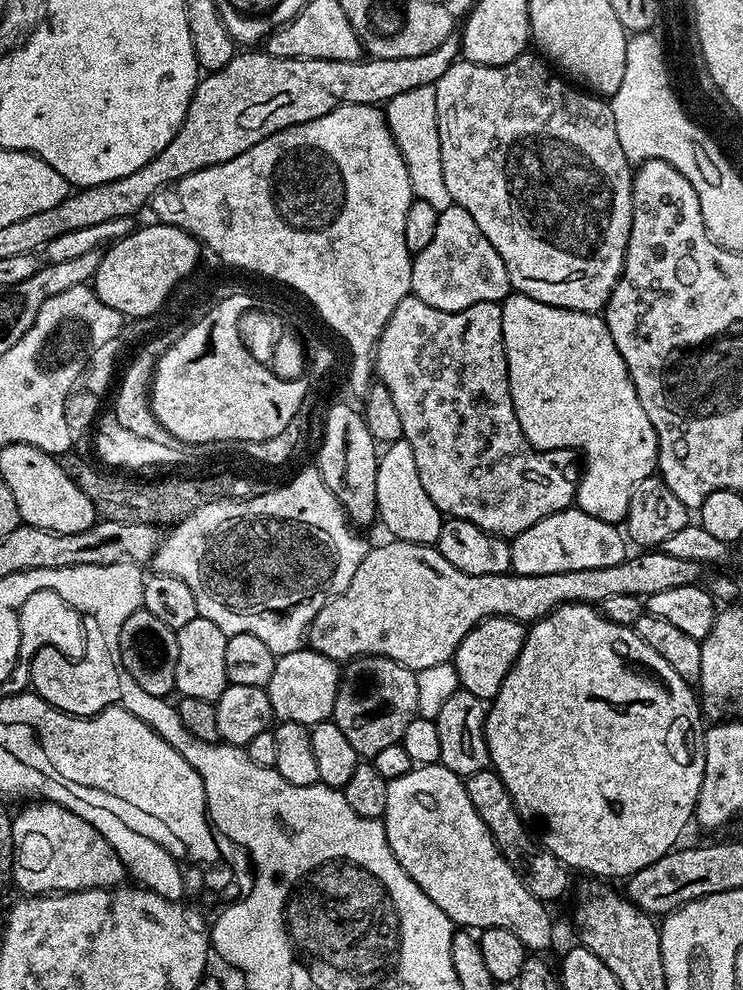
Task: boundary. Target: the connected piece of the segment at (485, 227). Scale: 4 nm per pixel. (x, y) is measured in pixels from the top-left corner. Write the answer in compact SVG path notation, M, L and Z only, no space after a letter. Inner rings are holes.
M525 54L514 58L508 64L498 66L475 64L460 58L450 66L450 70L446 70L446 74L442 74L442 78L438 78L434 87L436 89L438 138L442 146L442 178L446 178L446 190L450 190L453 205L466 210L466 214L470 214L470 218L474 218L474 222L478 222L478 230L482 230L482 234L486 234L486 238L490 238L490 246L494 246L494 250L498 250L498 254L506 266L506 274L510 278L513 289L519 295L529 296L538 302L546 302L550 306L558 306L566 310L600 314L603 313L614 286L624 272L626 246L632 225L632 174L634 168L626 158L622 145L618 142L618 130L614 130L614 114L611 103L599 95L573 86L563 75L553 71L539 55L536 56Z

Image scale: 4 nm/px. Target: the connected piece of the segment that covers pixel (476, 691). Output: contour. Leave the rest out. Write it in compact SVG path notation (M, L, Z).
M491 616L478 626L474 626L474 630L470 630L466 638L462 638L454 657L461 689L474 694L480 700L491 702L498 694L506 674L510 674L524 645L525 635L525 625L505 616Z

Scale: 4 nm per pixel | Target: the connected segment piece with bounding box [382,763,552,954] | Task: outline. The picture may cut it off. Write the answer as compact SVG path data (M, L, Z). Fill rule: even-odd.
M422 764L413 766L406 774L402 774L402 778L394 778L388 781L388 789L386 790L386 810L382 817L382 823L386 830L386 838L390 850L394 850L394 858L398 858L398 862L402 866L402 870L406 870L406 874L410 874L410 878L414 878L414 882L418 882L418 886L430 898L430 902L434 902L434 906L438 906L438 910L442 910L442 914L446 914L452 920L453 925L459 926L464 930L483 930L485 928L505 928L510 930L510 934L518 934L518 938L522 941L525 949L532 954L547 953L547 948L552 944L552 916L548 913L549 905L545 901L539 900L529 888L524 884L524 880L520 873L516 871L513 861L509 860L496 845L496 839L490 834L490 830L486 826L486 822L482 822L482 818L478 814L478 810L474 810L474 802L470 802L470 798L466 794L466 786L461 777L456 776L448 769L445 764Z

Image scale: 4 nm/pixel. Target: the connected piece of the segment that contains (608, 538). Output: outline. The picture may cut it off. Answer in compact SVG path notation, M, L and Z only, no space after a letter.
M575 506L550 514L550 518L542 518L542 522L534 522L530 530L522 530L522 534L511 537L510 543L511 571L518 576L618 566L630 552L625 533L617 525L602 522L602 518L594 518Z

